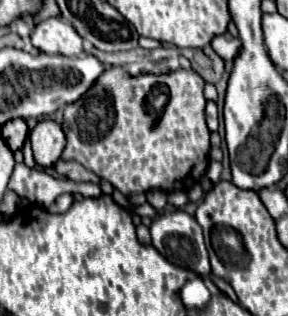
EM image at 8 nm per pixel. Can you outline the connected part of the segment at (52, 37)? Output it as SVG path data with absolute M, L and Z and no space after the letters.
M48 18L36 24L30 42L34 48L46 54L74 56L82 52L82 38L70 24L62 22L60 18Z

